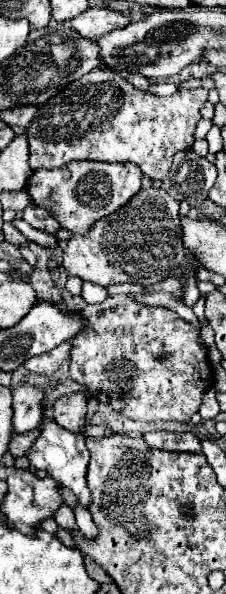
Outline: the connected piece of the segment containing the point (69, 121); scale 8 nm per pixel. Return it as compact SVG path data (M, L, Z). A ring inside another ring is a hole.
M92 70L80 80L70 82L62 92L52 96L46 104L38 106L32 124L24 130L30 144L30 168L58 168L72 160L98 160L98 162L134 162L150 180L164 180L170 170L172 158L180 150L194 144L194 128L198 124L200 108L206 104L208 90L178 90L168 98L158 98L152 92L134 88L124 76L112 70Z

